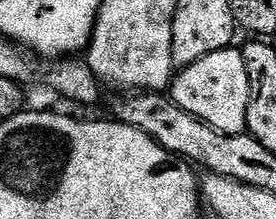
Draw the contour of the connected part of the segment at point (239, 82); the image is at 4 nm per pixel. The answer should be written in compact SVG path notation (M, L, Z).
M242 48L218 49L205 55L205 59L197 59L197 63L178 70L169 86L169 97L174 105L219 133L246 134L251 84Z

